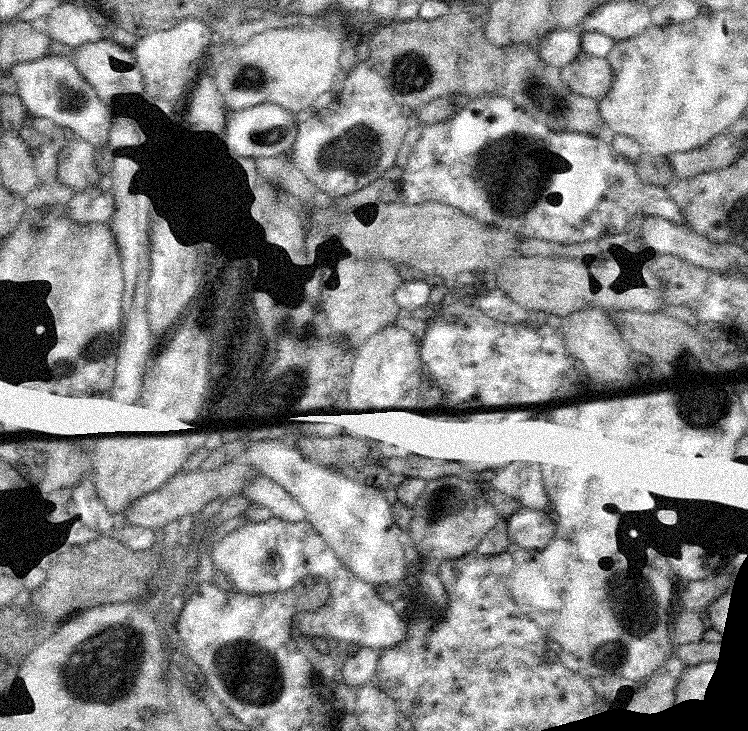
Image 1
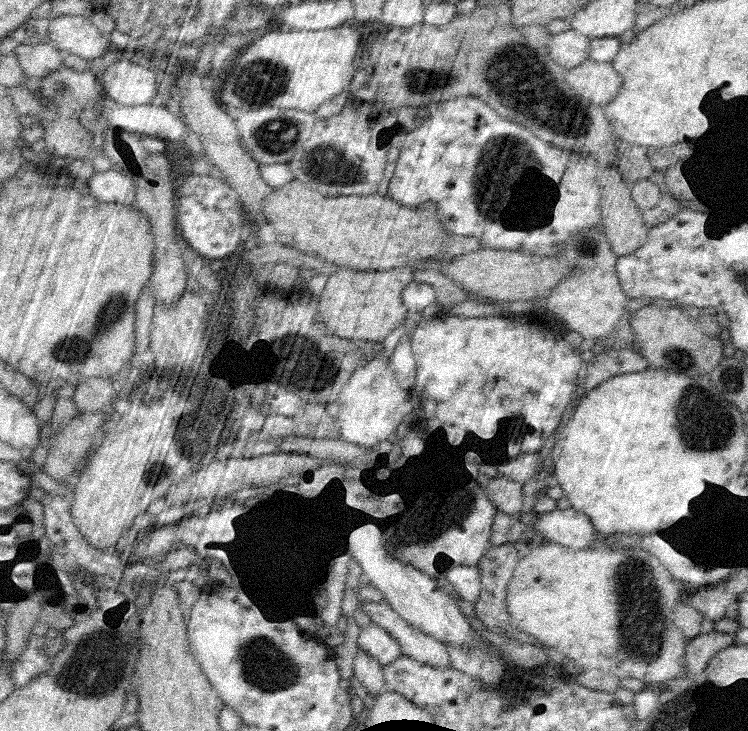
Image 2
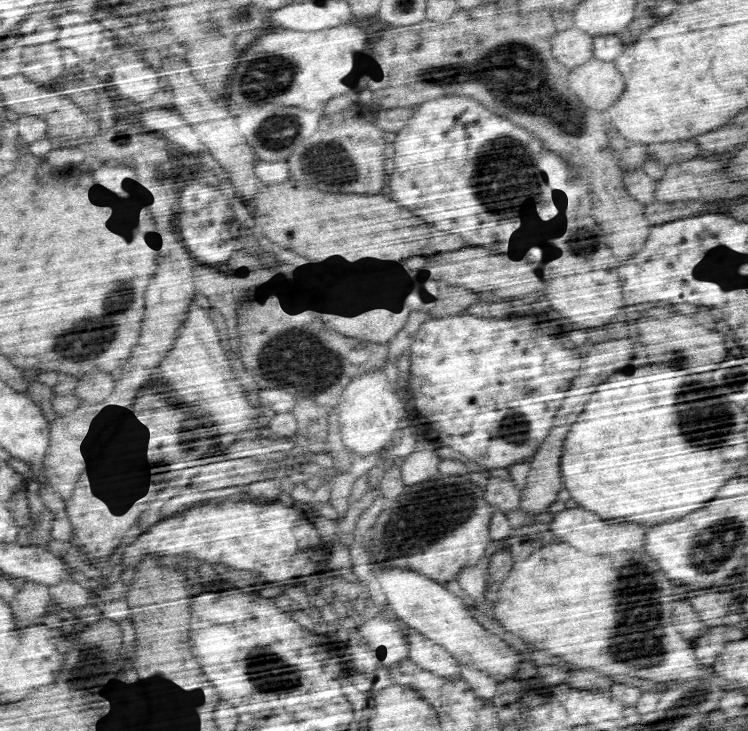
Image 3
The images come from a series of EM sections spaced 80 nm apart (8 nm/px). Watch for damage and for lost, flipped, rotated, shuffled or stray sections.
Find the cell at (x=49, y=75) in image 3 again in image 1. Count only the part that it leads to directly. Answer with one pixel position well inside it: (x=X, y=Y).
(x=19, y=43)

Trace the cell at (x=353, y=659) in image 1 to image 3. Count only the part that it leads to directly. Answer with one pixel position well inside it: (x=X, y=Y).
(x=387, y=640)

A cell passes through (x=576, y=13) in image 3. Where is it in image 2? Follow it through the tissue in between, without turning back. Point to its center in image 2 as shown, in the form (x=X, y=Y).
(x=606, y=17)

